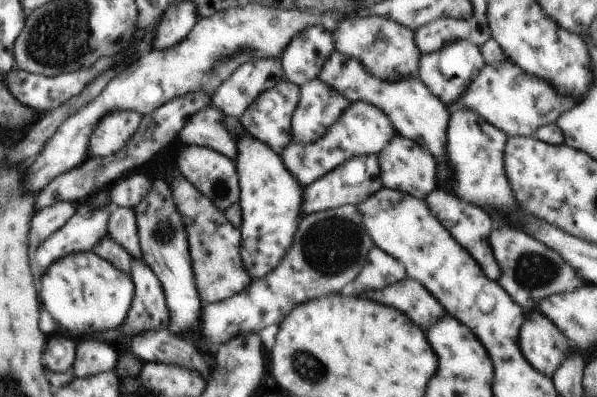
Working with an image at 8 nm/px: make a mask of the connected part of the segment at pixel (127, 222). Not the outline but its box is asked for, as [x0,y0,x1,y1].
[108,203,141,259]

